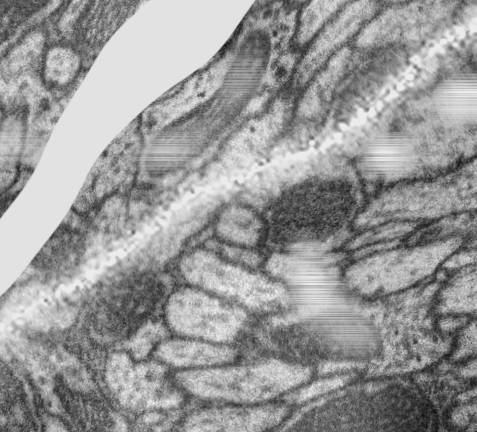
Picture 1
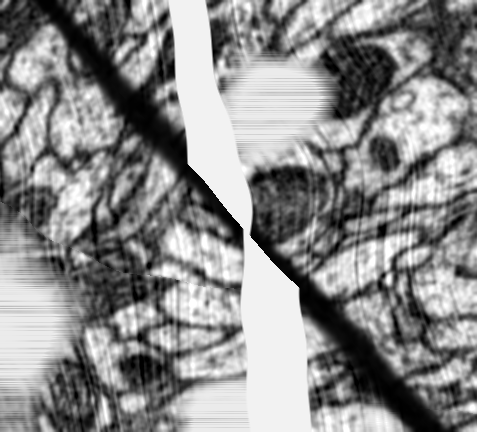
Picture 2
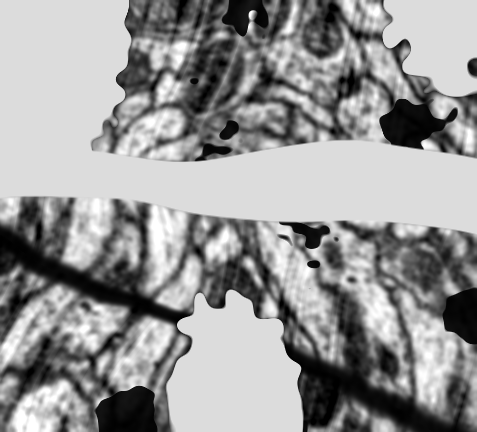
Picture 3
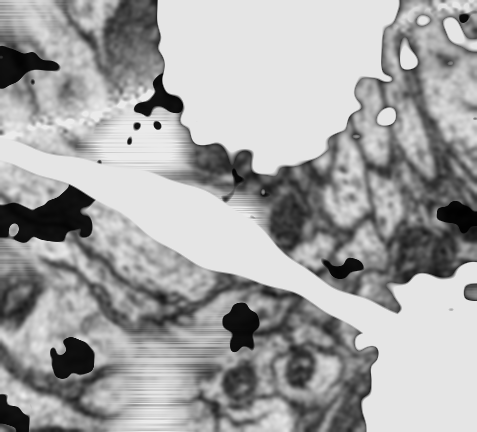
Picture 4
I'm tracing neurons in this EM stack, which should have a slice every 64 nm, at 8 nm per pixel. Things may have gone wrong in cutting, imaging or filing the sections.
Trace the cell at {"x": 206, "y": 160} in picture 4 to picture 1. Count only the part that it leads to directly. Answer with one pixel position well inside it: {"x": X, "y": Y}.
{"x": 311, "y": 202}

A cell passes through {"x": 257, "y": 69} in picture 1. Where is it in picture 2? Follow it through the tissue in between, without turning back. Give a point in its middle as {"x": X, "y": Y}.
{"x": 221, "y": 44}

